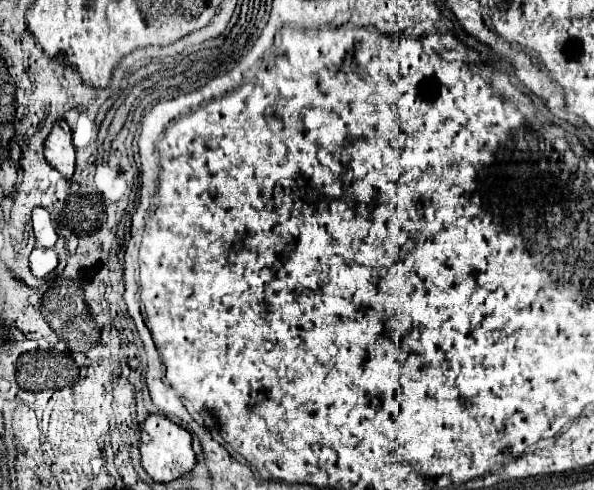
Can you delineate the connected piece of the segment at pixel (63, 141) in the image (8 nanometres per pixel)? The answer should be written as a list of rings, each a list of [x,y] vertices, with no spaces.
[[[55,121],[51,133],[45,139],[45,159],[65,179],[73,177],[75,171],[75,147],[71,143],[71,129],[67,121]]]

